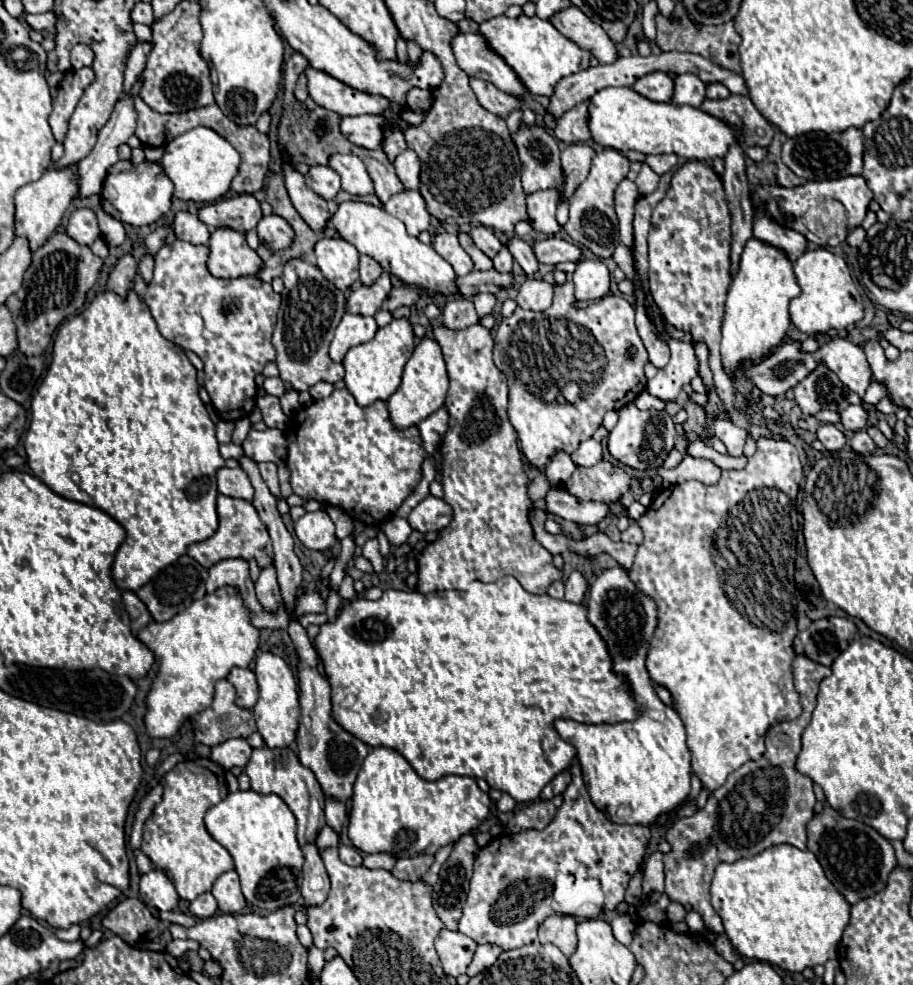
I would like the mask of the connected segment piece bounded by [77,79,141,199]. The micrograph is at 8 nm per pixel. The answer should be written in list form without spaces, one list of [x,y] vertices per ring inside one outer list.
[[[141,79],[135,81],[135,85],[123,93],[123,97],[115,103],[115,109],[109,117],[109,121],[105,123],[105,127],[99,131],[99,137],[97,137],[97,143],[93,147],[93,151],[79,161],[77,165],[77,181],[79,181],[79,189],[77,189],[77,199],[87,199],[91,195],[99,195],[101,193],[101,185],[103,185],[103,179],[109,171],[111,165],[115,165],[119,161],[119,155],[117,155],[117,149],[119,145],[127,143],[127,139],[135,133],[135,127],[137,127],[137,113],[135,113],[135,105],[133,105],[133,99],[139,95],[141,91]]]

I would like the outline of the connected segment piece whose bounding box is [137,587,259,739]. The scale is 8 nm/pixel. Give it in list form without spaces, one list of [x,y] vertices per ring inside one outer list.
[[[233,587],[217,589],[165,623],[149,623],[137,639],[149,647],[159,663],[159,671],[147,693],[145,733],[153,739],[173,737],[185,719],[201,713],[213,703],[215,681],[229,675],[233,667],[247,667],[259,647],[259,631],[249,623],[241,595]]]

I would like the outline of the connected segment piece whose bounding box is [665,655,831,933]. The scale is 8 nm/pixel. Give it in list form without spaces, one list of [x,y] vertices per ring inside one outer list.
[[[803,655],[793,659],[791,669],[803,713],[795,721],[773,725],[765,737],[765,755],[759,761],[747,761],[737,771],[733,771],[727,781],[707,799],[703,811],[679,819],[671,829],[667,829],[665,835],[665,839],[671,843],[671,851],[665,855],[665,893],[671,897],[671,901],[681,905],[689,903],[693,911],[701,915],[705,927],[715,933],[723,933],[723,923],[711,907],[709,883],[719,863],[733,863],[779,843],[807,849],[805,829],[813,819],[815,795],[813,781],[795,769],[795,759],[801,751],[803,729],[809,725],[811,713],[815,709],[819,683],[831,675],[831,669]]]

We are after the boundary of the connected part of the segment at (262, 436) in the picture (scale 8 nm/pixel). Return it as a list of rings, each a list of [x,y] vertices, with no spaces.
[[[265,429],[265,431],[249,431],[243,441],[243,451],[255,463],[273,461],[281,463],[287,457],[287,439],[281,429]]]

